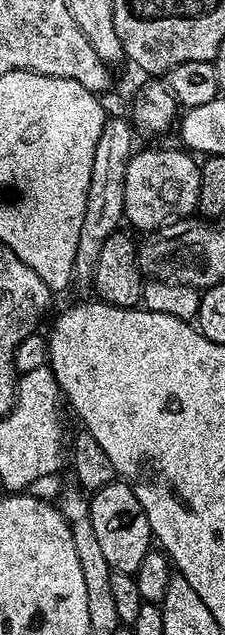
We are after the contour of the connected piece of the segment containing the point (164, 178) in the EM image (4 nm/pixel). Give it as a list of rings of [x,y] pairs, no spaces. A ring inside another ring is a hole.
[[[184,149],[141,150],[130,157],[127,180],[123,180],[124,221],[141,232],[160,232],[164,226],[185,220],[199,206],[201,168],[198,159]]]

